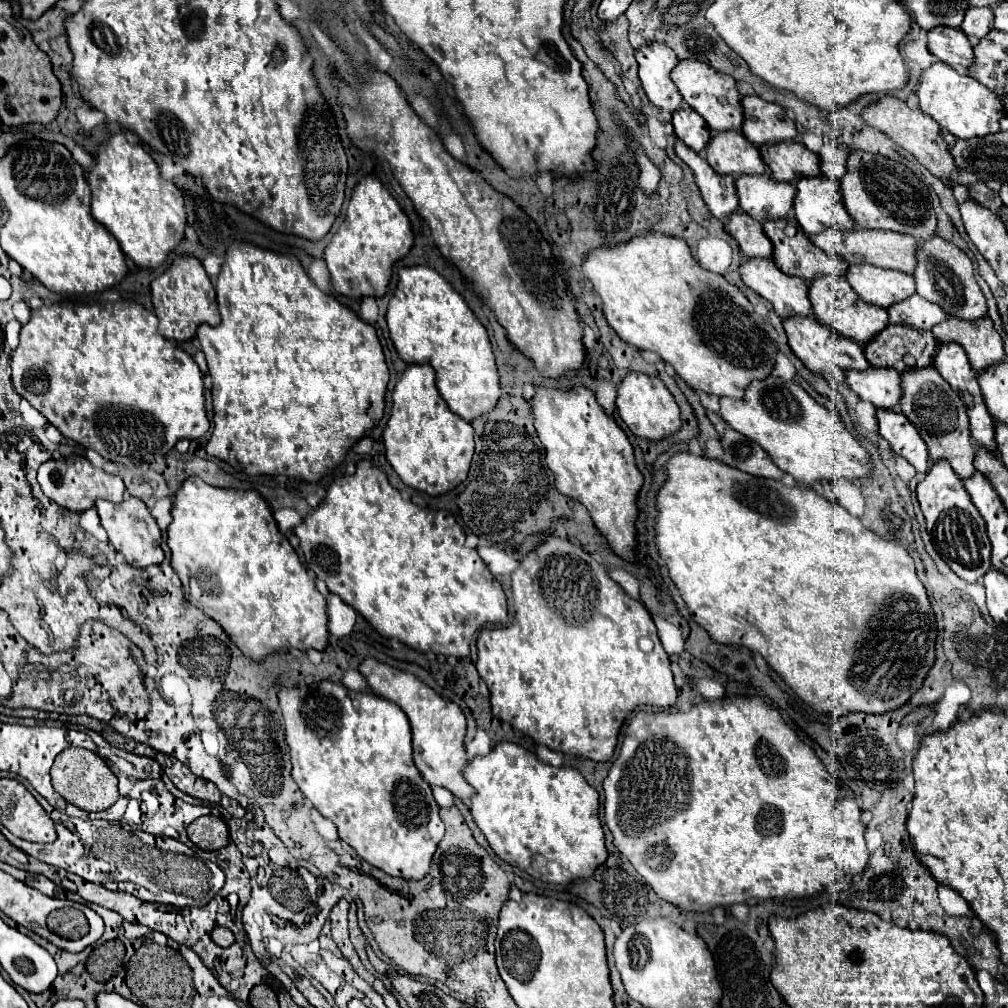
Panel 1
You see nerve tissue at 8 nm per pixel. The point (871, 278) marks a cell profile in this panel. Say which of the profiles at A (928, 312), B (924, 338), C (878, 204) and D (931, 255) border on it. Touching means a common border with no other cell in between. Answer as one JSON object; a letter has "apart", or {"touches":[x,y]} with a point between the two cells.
{"A":{"touches":[900,300]},"B":"apart","C":"apart","D":{"touches":[914,283]}}

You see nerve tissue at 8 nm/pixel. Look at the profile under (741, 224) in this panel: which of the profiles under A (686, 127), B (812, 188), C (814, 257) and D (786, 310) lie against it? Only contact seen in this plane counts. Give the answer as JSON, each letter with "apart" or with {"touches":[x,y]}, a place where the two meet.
{"A":"apart","B":"apart","C":{"touches":[768,239]},"D":{"touches":[759,256]}}

